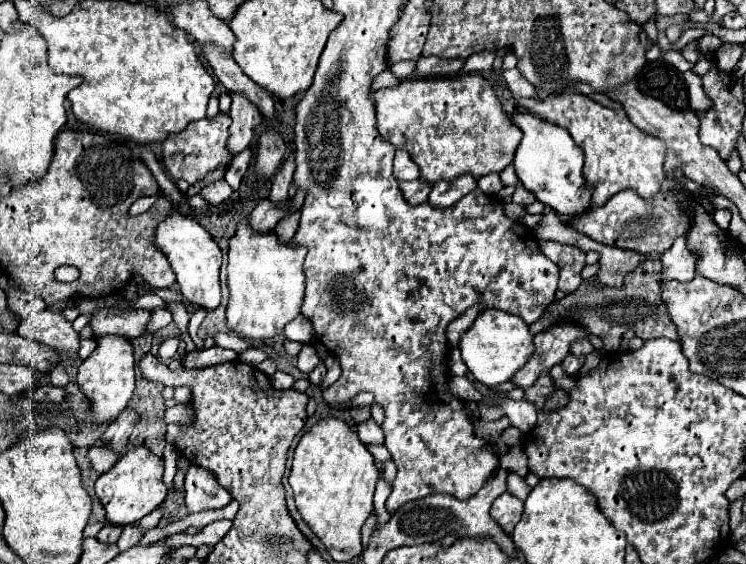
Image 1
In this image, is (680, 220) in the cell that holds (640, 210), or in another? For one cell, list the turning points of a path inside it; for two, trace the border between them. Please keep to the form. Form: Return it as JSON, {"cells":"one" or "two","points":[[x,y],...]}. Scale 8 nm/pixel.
{"cells":"one","points":[[660,221]]}

